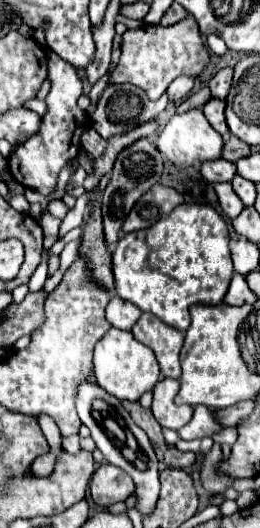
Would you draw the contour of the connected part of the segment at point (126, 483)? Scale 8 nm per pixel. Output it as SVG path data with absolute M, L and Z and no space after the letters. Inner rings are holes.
M103 462L93 474L89 490L95 504L109 508L111 504L125 502L133 494L135 486L133 480L123 470L111 466L109 462Z

